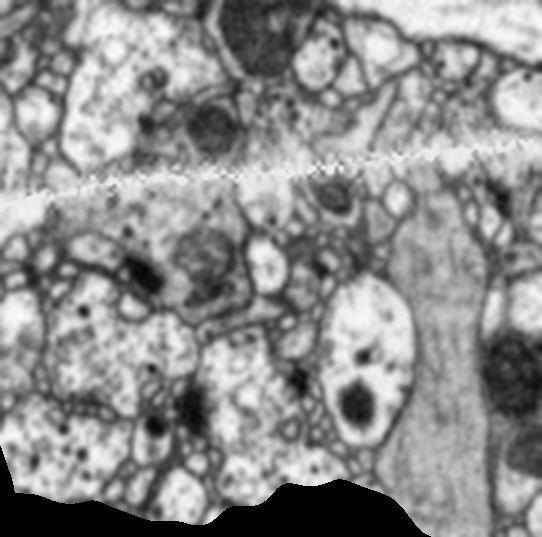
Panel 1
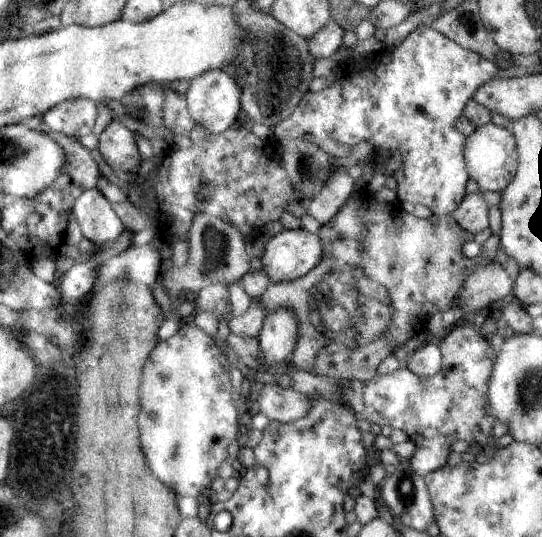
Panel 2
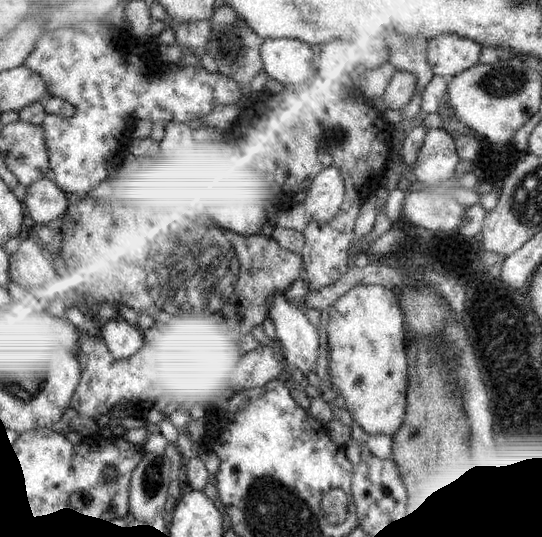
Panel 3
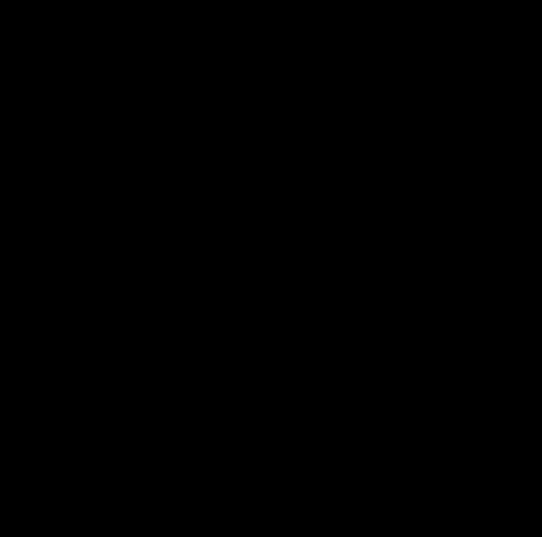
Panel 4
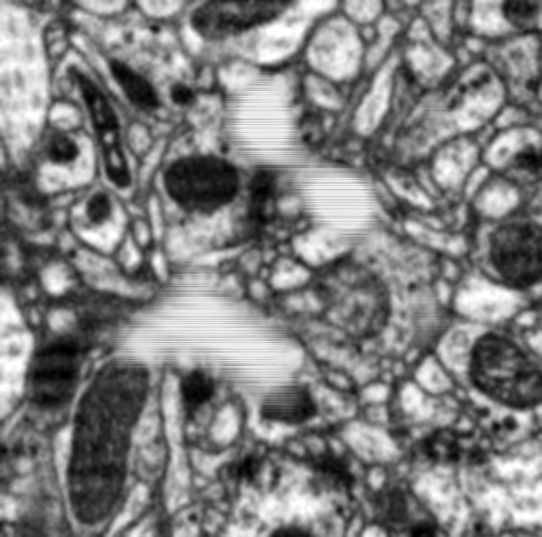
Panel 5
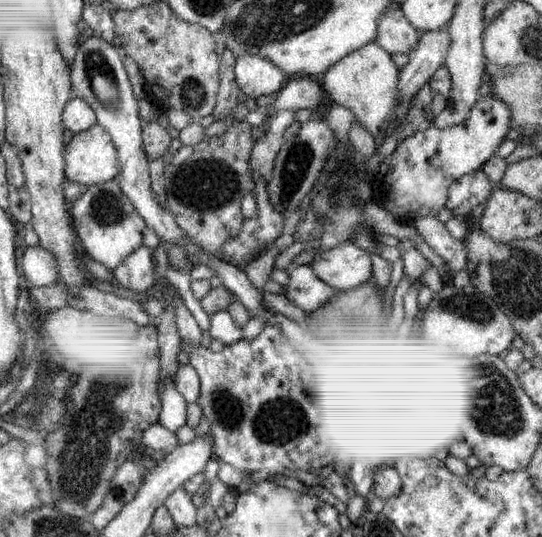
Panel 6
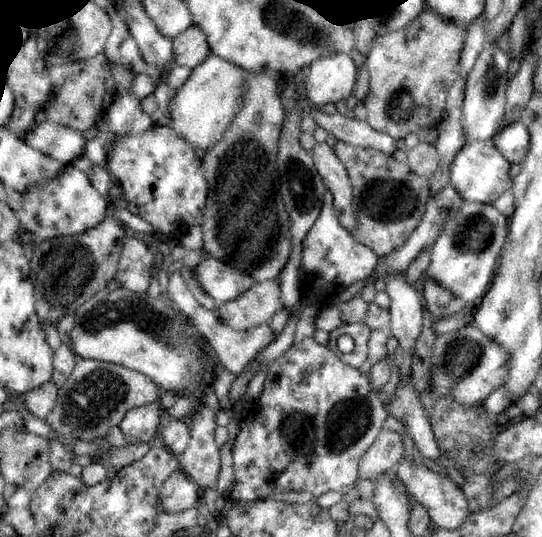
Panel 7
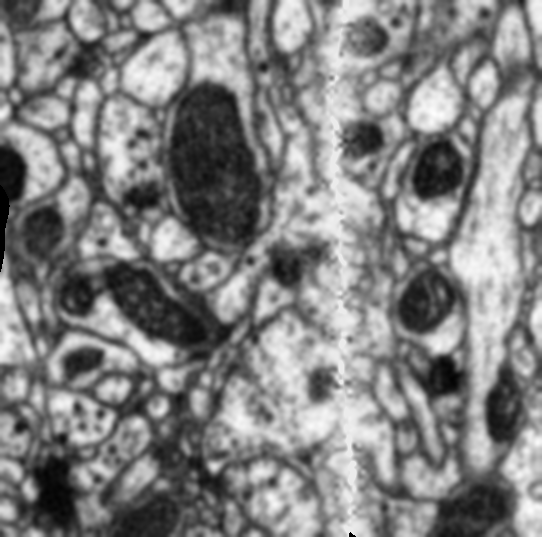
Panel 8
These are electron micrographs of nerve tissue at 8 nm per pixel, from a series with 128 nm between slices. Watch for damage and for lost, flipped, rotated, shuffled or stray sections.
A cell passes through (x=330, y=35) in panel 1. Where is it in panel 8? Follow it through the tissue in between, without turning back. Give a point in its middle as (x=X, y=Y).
(x=291, y=28)

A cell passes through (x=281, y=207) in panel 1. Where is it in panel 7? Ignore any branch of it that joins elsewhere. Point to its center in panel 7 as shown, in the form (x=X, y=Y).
(x=218, y=280)

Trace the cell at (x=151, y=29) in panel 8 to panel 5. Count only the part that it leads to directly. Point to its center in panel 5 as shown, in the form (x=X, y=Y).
(x=362, y=4)

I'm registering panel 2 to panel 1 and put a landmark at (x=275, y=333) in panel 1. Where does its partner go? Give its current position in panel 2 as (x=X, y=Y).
(x=279, y=386)

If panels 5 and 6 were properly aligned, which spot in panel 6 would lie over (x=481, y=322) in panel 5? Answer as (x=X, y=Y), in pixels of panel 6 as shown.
(x=477, y=352)

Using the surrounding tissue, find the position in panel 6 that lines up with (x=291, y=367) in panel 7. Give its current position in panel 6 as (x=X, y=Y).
(x=287, y=355)

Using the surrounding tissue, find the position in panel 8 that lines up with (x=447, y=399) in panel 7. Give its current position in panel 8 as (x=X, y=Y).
(x=424, y=335)

